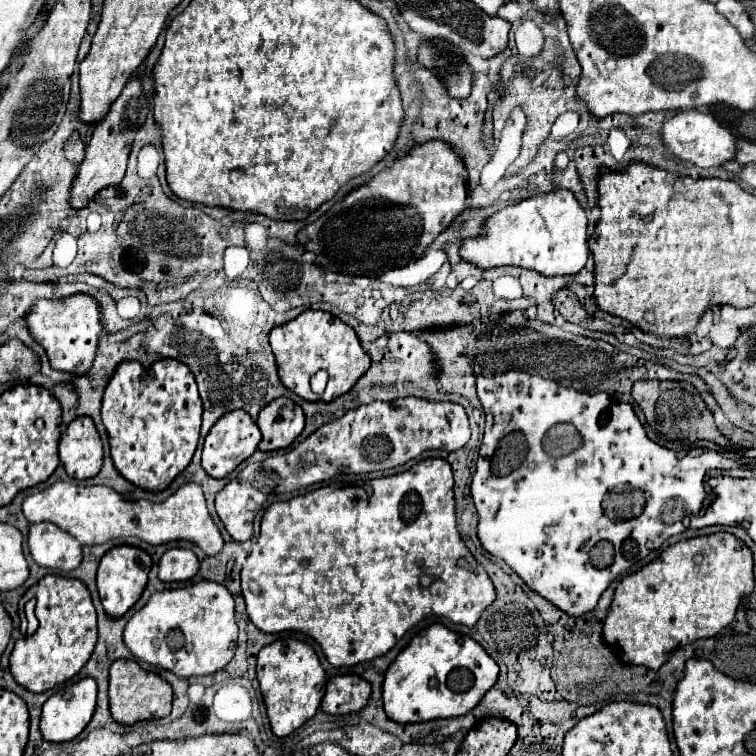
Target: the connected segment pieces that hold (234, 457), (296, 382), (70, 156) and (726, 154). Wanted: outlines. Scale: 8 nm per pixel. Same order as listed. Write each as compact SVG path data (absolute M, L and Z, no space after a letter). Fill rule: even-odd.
M236 409L232 413L226 413L224 417L220 417L212 429L208 431L206 439L204 439L204 449L202 449L202 467L206 469L208 475L220 479L220 477L226 477L228 473L232 473L244 459L248 459L258 443L260 443L262 435L260 435L260 429L256 425L256 421L244 413L244 409Z
M308 309L286 325L274 327L270 333L270 345L276 357L280 381L306 401L334 401L336 397L348 393L370 365L370 357L362 349L356 331L326 311ZM320 369L328 371L330 377L324 393L316 395L310 389L310 377Z
M76 135L70 137L70 139L66 141L66 145L64 145L66 159L72 161L72 163L76 163L76 165L80 165L82 159L84 159L84 149L86 149L86 145L82 143L82 139L78 139Z
M696 109L676 111L672 117L666 119L662 135L668 151L674 151L678 159L690 161L698 167L720 167L728 161L734 161L738 151L738 141L734 139L734 135L724 125L720 125L708 111L696 111Z

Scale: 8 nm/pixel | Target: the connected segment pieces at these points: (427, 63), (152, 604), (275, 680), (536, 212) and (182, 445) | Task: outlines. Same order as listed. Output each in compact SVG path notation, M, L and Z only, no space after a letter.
M424 39L418 47L416 63L440 77L450 97L470 95L472 71L466 57L454 45L446 45L440 39Z
M198 581L178 589L156 591L148 599L148 603L132 615L132 619L124 627L124 643L134 657L170 669L178 677L186 679L198 675L210 675L226 667L234 657L236 639L238 639L238 625L234 617L234 599L224 585L218 585L214 581Z
M278 639L262 647L258 653L256 673L258 673L260 691L264 697L264 705L266 705L274 735L278 737L290 735L304 721L314 717L324 697L326 671L322 669L316 651L308 643L298 639Z
M556 189L552 193L524 199L518 205L504 207L488 215L482 231L476 237L462 239L460 257L482 271L516 265L546 277L576 275L588 261L586 227L586 213L576 201L574 193Z
M160 359L152 365L152 373L146 371L138 361L122 361L116 367L106 393L102 397L102 421L110 437L112 459L122 477L146 491L164 491L174 477L190 463L198 437L200 437L202 401L198 397L196 381L188 365L176 359Z

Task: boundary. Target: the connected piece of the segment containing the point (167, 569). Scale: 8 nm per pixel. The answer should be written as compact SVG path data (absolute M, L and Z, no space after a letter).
M172 547L158 561L158 577L162 581L188 581L198 571L198 557L190 549Z

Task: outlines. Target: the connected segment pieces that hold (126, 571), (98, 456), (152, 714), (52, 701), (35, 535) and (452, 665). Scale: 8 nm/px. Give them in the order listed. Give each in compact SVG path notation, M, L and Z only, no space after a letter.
M116 545L100 559L98 591L100 591L104 611L110 617L122 617L140 599L140 595L146 587L146 581L148 581L150 567L152 567L150 555L138 547L132 547L132 545Z
M76 417L60 437L60 461L74 479L90 479L102 467L102 441L90 417Z
M118 659L112 663L108 693L110 693L112 717L124 725L134 725L134 723L146 721L146 719L162 719L162 717L170 715L172 699L174 699L172 687L166 679L162 679L154 671L142 669L132 659Z
M84 677L64 691L54 693L42 709L40 731L46 741L70 741L90 723L96 709L96 679Z
M50 521L34 523L30 527L28 549L38 565L58 571L76 569L82 561L82 545Z
M434 623L414 635L388 667L382 685L384 709L392 721L402 725L458 717L472 711L496 679L496 661L476 641Z

